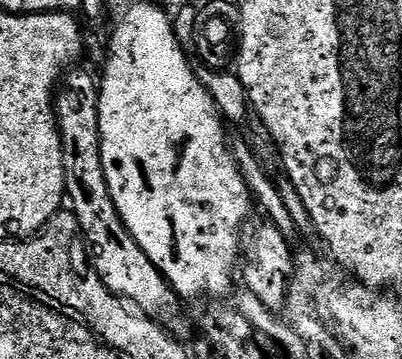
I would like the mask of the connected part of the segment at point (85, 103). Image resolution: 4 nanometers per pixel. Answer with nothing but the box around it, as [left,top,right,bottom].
[54,70,184,333]

